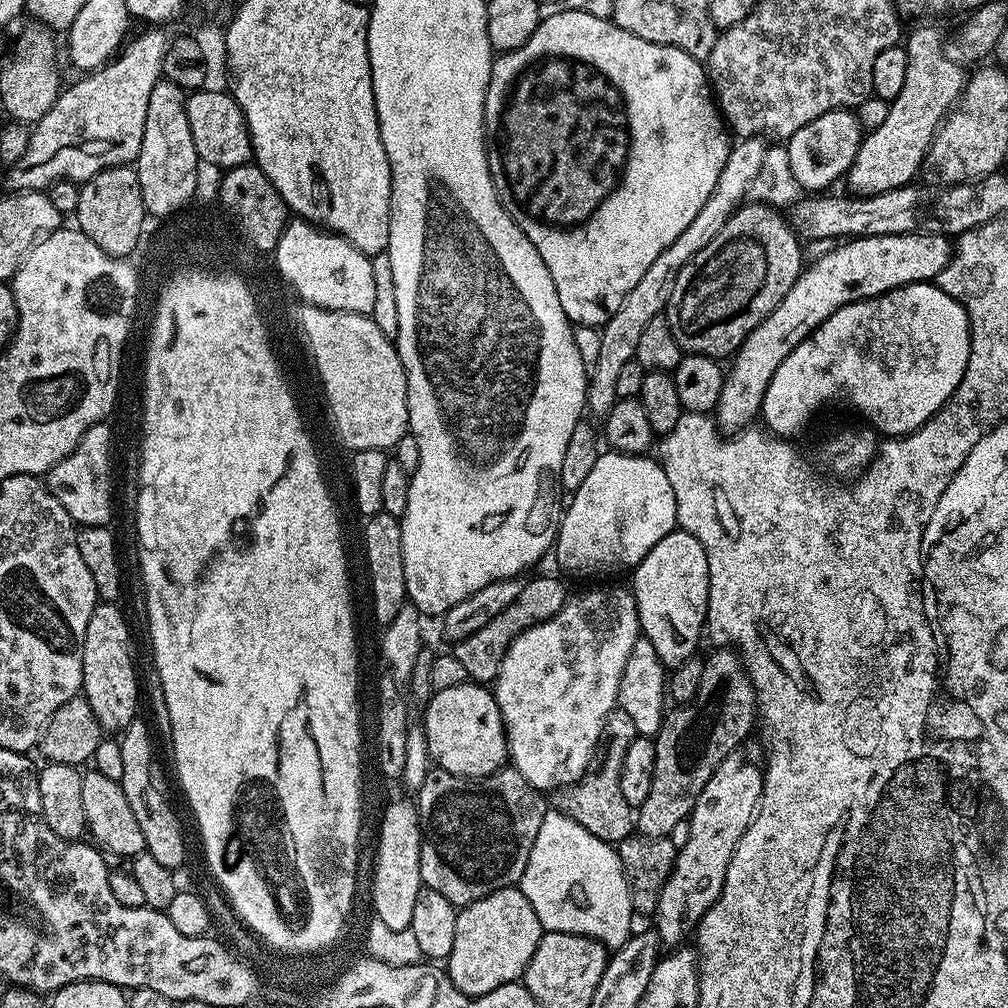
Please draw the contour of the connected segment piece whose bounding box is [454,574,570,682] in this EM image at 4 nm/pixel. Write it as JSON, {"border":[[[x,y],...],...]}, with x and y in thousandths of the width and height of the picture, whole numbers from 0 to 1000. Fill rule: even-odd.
{"border":[[[536,569],[532,571],[536,579],[525,574],[521,578],[521,583],[516,588],[507,592],[506,598],[490,612],[487,612],[476,625],[472,626],[462,635],[457,634],[450,643],[450,648],[454,655],[461,661],[463,674],[468,677],[488,677],[496,667],[497,657],[504,642],[508,639],[508,634],[525,619],[537,619],[539,615],[544,615],[563,594],[564,584],[560,584],[560,579],[552,571]]]}

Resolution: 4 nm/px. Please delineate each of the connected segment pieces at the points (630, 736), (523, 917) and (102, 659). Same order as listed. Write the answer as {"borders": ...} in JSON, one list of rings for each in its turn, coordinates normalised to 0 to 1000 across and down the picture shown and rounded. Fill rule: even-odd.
{"borders":[[[[612,705],[606,715],[605,729],[602,731],[601,741],[598,743],[598,746],[600,745],[599,755],[595,759],[592,757],[570,778],[551,783],[551,805],[562,807],[577,819],[581,819],[586,826],[604,835],[614,835],[628,828],[631,812],[628,799],[624,798],[621,788],[617,788],[617,756],[621,752],[621,744],[625,740],[625,736],[629,736],[632,729],[629,712],[625,712],[625,708]]],[[[515,880],[499,881],[488,885],[482,891],[472,893],[469,897],[459,898],[452,910],[450,938],[442,953],[442,963],[448,977],[463,988],[481,988],[494,978],[515,973],[528,952],[528,947],[534,942],[537,928],[538,920],[534,907],[530,905]]],[[[115,597],[96,598],[83,634],[82,689],[104,723],[122,724],[136,713],[135,693],[139,679],[135,676],[135,659],[131,656],[131,623]]]]}

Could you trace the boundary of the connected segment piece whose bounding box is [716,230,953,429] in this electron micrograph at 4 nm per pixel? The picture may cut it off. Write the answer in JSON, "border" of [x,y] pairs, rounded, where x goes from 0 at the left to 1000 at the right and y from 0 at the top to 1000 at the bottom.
{"border":[[[929,228],[928,230],[877,230],[874,234],[858,232],[838,237],[834,242],[837,242],[834,246],[825,246],[818,254],[812,255],[803,266],[801,263],[788,280],[788,284],[784,284],[776,300],[772,300],[770,307],[744,332],[737,335],[733,342],[735,345],[730,349],[730,358],[727,359],[726,366],[724,364],[721,366],[714,398],[710,402],[710,409],[713,409],[714,417],[720,424],[729,426],[730,417],[740,416],[749,405],[751,408],[752,403],[757,402],[760,383],[782,346],[798,337],[824,310],[842,301],[843,294],[837,290],[849,290],[845,292],[853,296],[864,296],[876,294],[877,291],[885,286],[892,286],[895,282],[924,279],[932,275],[933,269],[940,263],[945,248],[941,235]]]}

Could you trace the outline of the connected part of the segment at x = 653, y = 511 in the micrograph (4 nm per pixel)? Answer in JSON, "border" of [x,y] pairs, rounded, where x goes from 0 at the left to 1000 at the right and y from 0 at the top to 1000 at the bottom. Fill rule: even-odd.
{"border":[[[599,446],[592,452],[589,458],[589,466],[585,466],[585,470],[581,470],[581,478],[577,478],[577,482],[566,493],[567,501],[563,504],[563,509],[559,509],[558,515],[554,520],[554,531],[550,536],[550,547],[552,546],[552,556],[563,567],[591,567],[594,563],[603,563],[606,560],[610,560],[615,563],[618,560],[630,562],[645,545],[650,542],[653,537],[660,532],[661,529],[668,527],[672,523],[671,514],[671,495],[669,494],[669,486],[665,482],[665,474],[661,472],[661,466],[658,459],[654,455],[646,454],[643,450],[627,451],[624,448],[612,446]]]}

